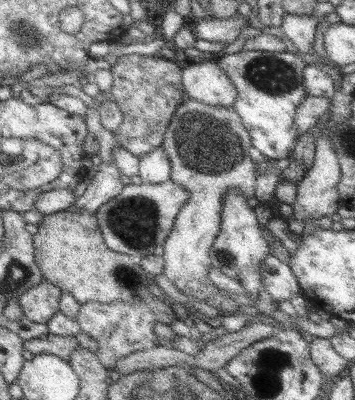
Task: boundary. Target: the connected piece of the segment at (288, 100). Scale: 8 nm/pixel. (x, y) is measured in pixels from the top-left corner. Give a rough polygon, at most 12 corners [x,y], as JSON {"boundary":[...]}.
{"boundary":[[288,50],[213,61],[266,159],[290,159],[307,63]]}

